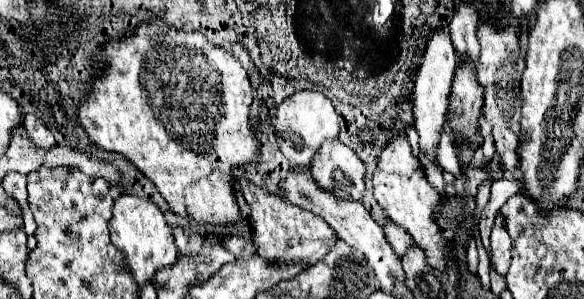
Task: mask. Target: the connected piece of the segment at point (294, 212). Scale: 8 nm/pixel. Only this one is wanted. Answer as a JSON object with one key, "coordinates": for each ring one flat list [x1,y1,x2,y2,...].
{"coordinates":[[237,178,243,190,243,196,251,208,251,218,255,222,255,248,257,254,267,260,267,262,275,262,275,260,283,260,283,264,315,264,317,260,321,260,339,240,335,230,329,228,323,218,315,216,309,210,303,210,291,202,281,200,279,196,273,196,269,192,265,192,263,188,255,186,253,182,249,182,247,178]]}

